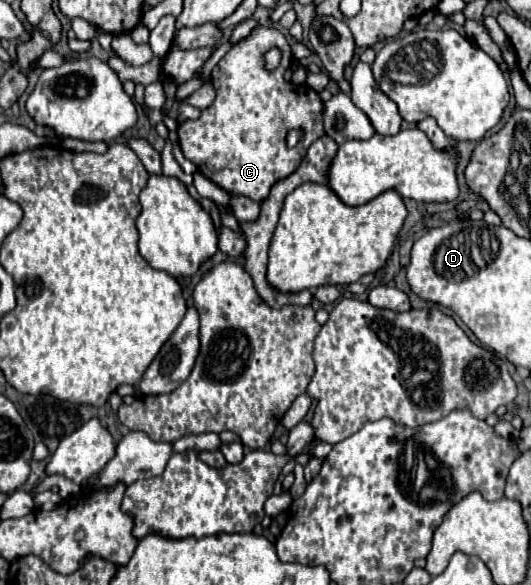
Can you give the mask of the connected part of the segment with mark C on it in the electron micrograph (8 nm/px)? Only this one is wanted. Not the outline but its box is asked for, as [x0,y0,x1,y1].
[179,26,323,202]

